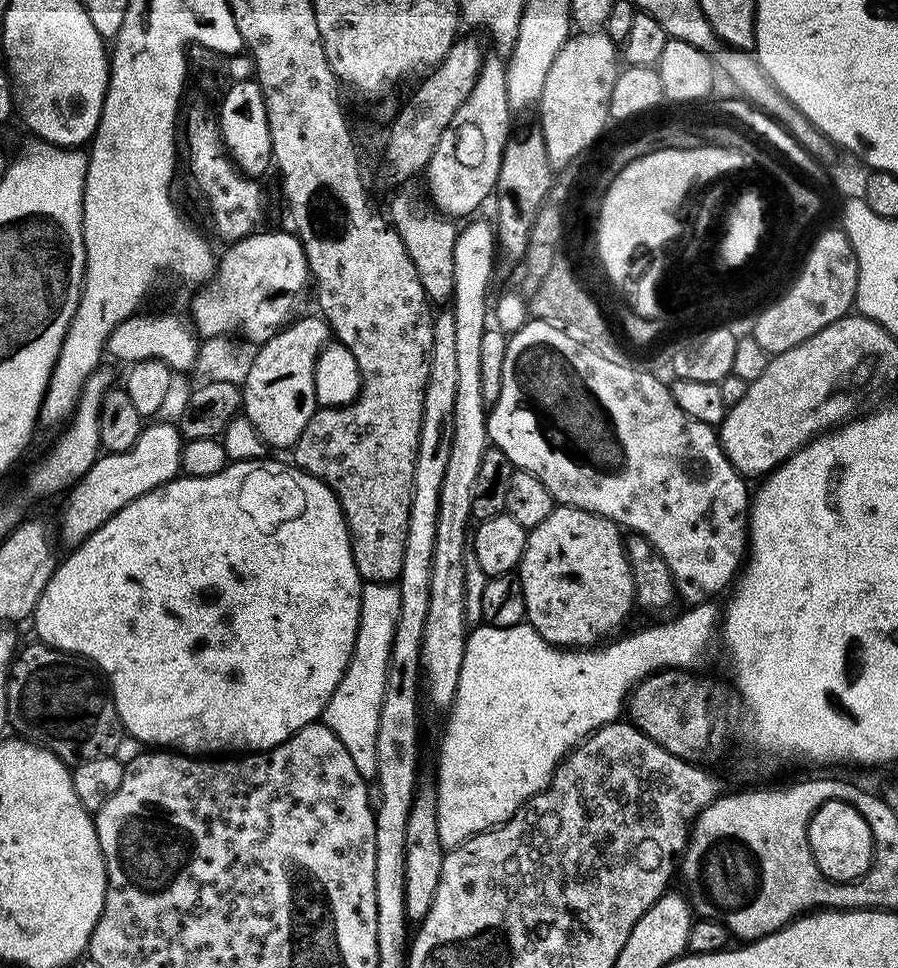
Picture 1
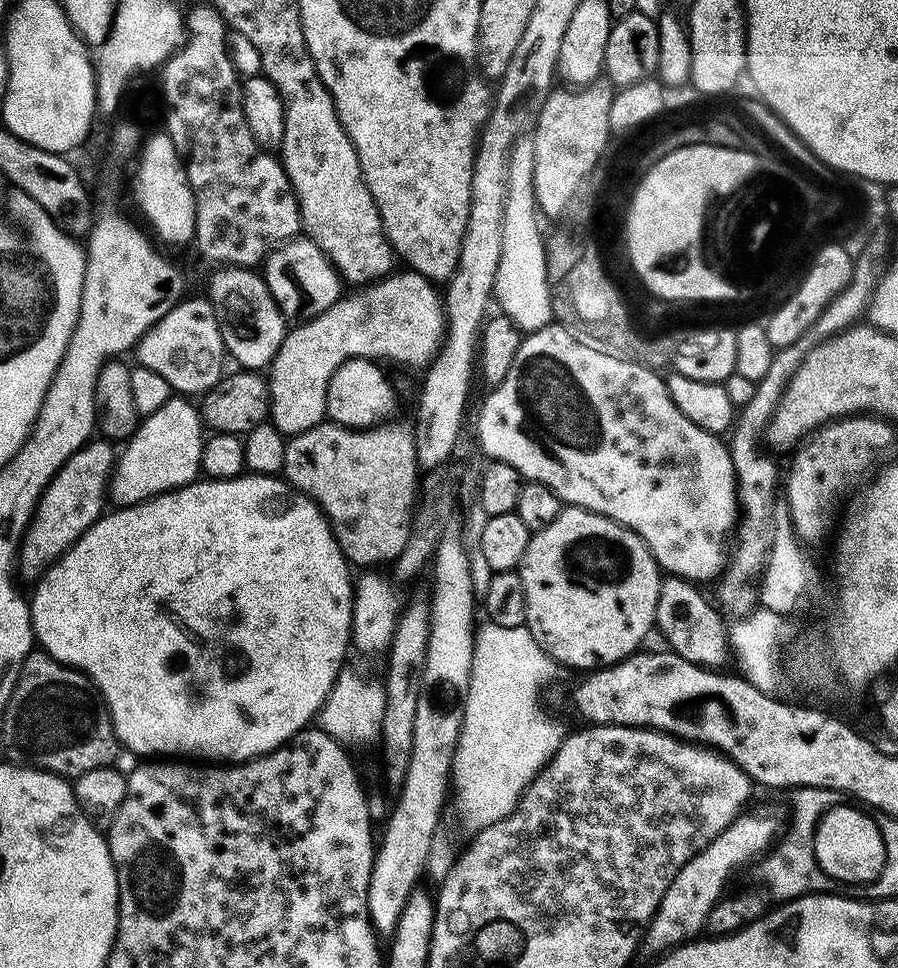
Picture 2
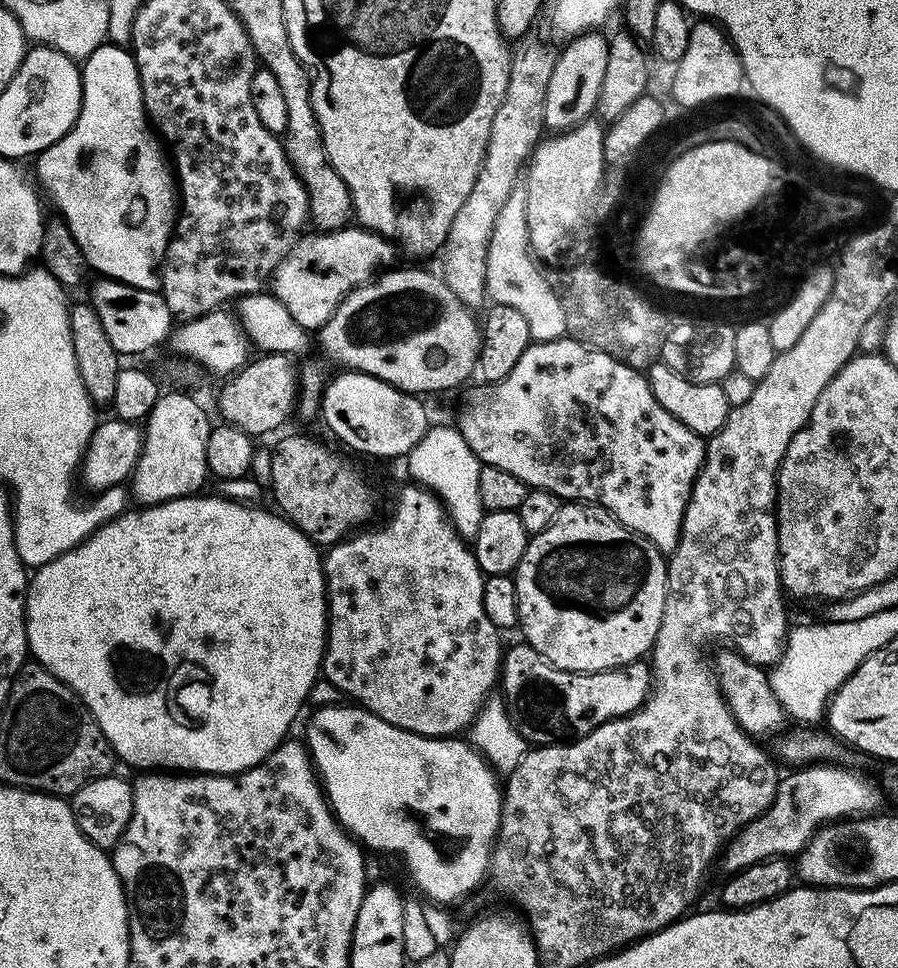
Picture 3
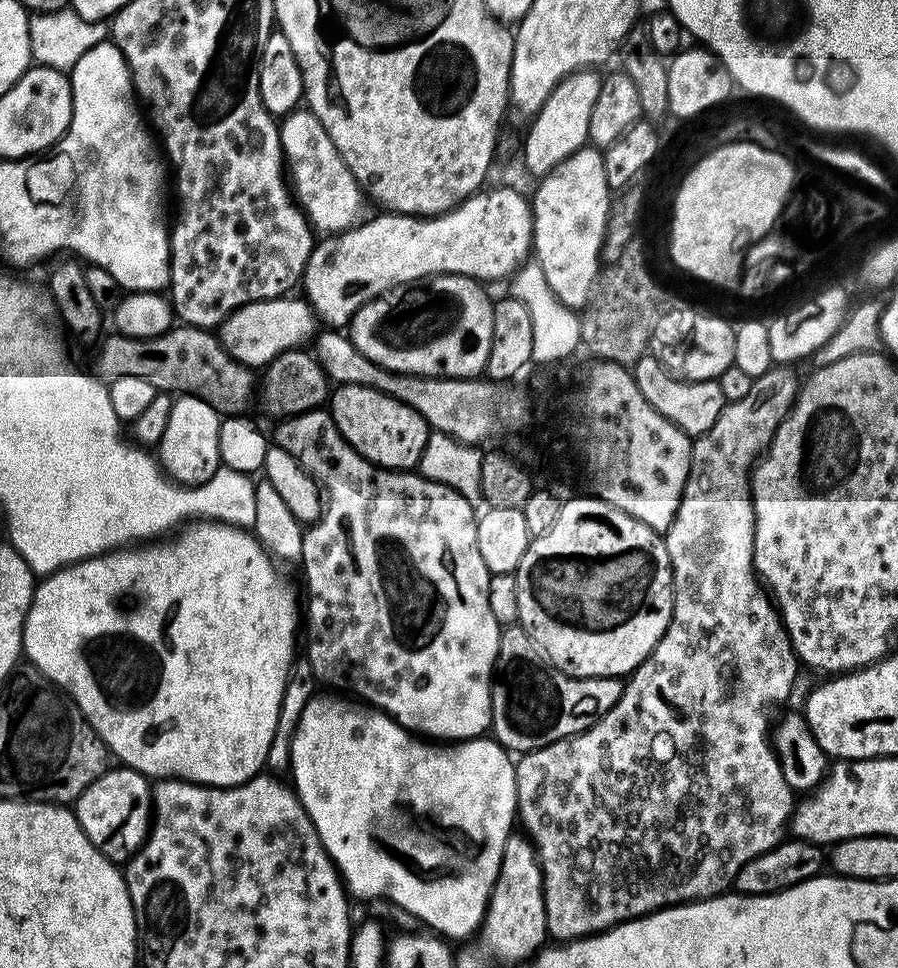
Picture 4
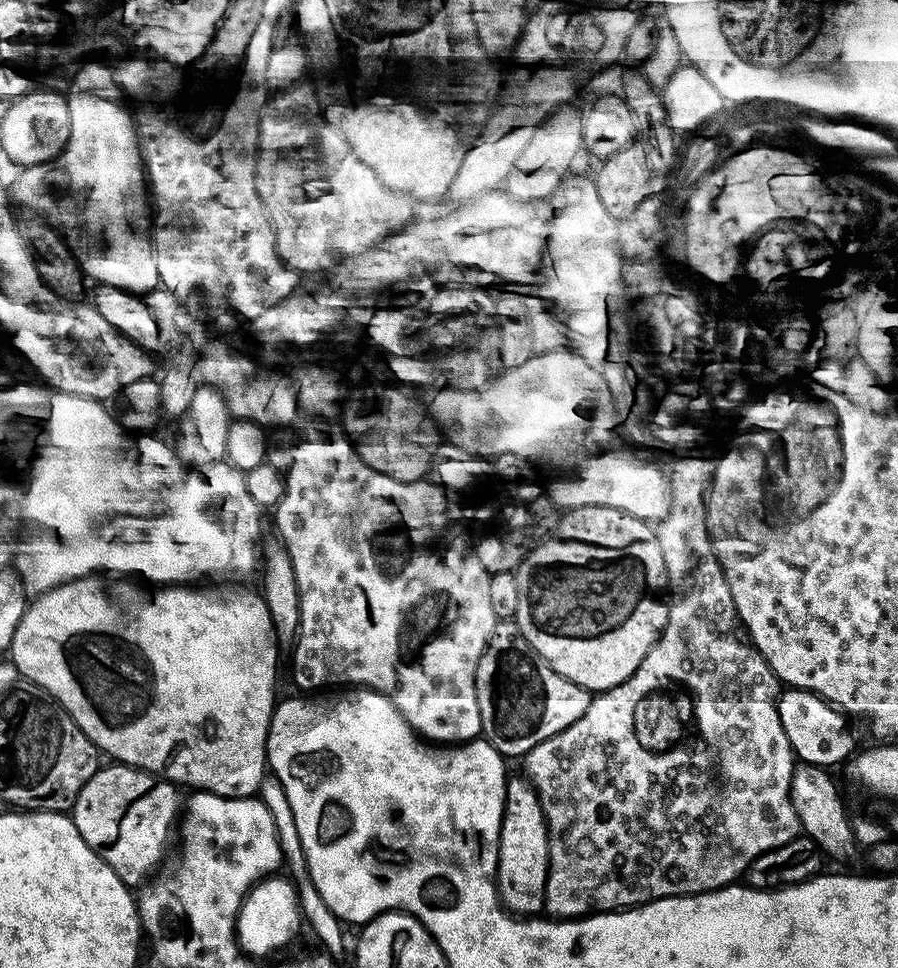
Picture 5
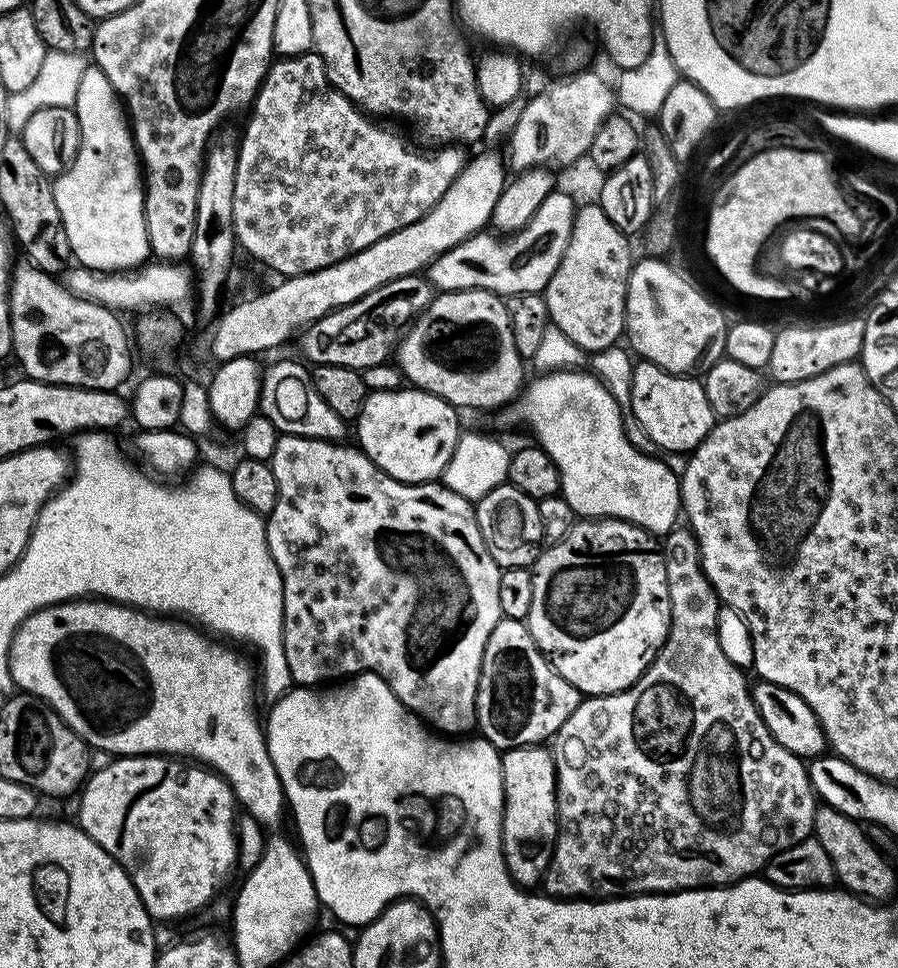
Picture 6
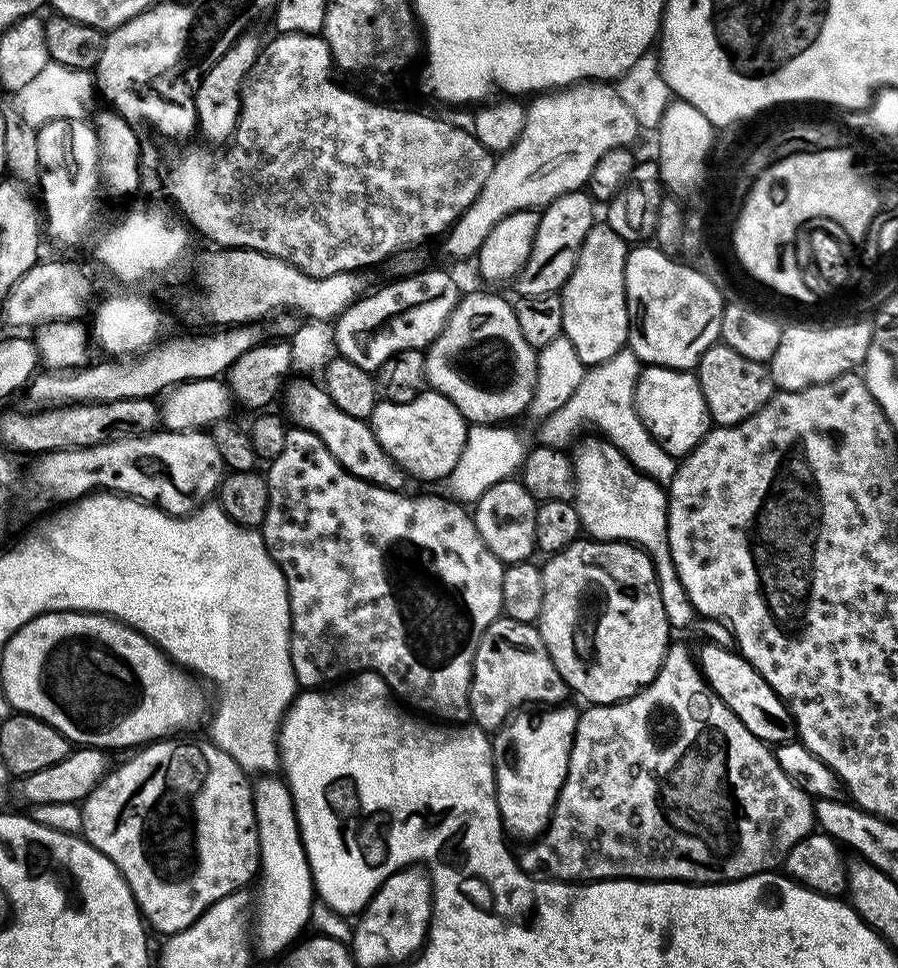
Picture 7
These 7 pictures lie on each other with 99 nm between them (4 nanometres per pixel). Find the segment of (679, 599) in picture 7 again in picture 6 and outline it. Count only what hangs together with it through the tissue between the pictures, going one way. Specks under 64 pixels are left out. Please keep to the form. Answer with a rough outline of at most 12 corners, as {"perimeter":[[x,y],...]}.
{"perimeter":[[586,370],[529,379],[528,424],[580,518],[663,538],[680,478]]}

